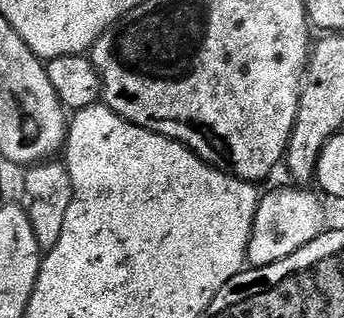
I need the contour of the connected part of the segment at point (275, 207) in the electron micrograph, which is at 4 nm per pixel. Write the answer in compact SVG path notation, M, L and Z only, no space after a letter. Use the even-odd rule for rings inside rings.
M290 186L279 187L276 191L269 192L268 195L266 192L259 200L251 230L251 240L247 246L247 263L251 267L273 265L277 261L297 253L297 249L309 245L309 241L322 235L328 226L327 211L323 208L322 203L324 200L314 190L311 192L307 191L311 189Z

